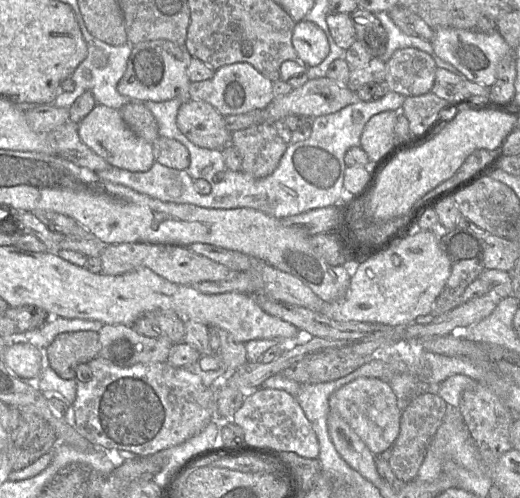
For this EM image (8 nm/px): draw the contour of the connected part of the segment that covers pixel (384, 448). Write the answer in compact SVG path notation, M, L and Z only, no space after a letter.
M360 377L329 397L330 411L339 414L375 456L386 456L399 434L402 409L390 385L378 378Z

